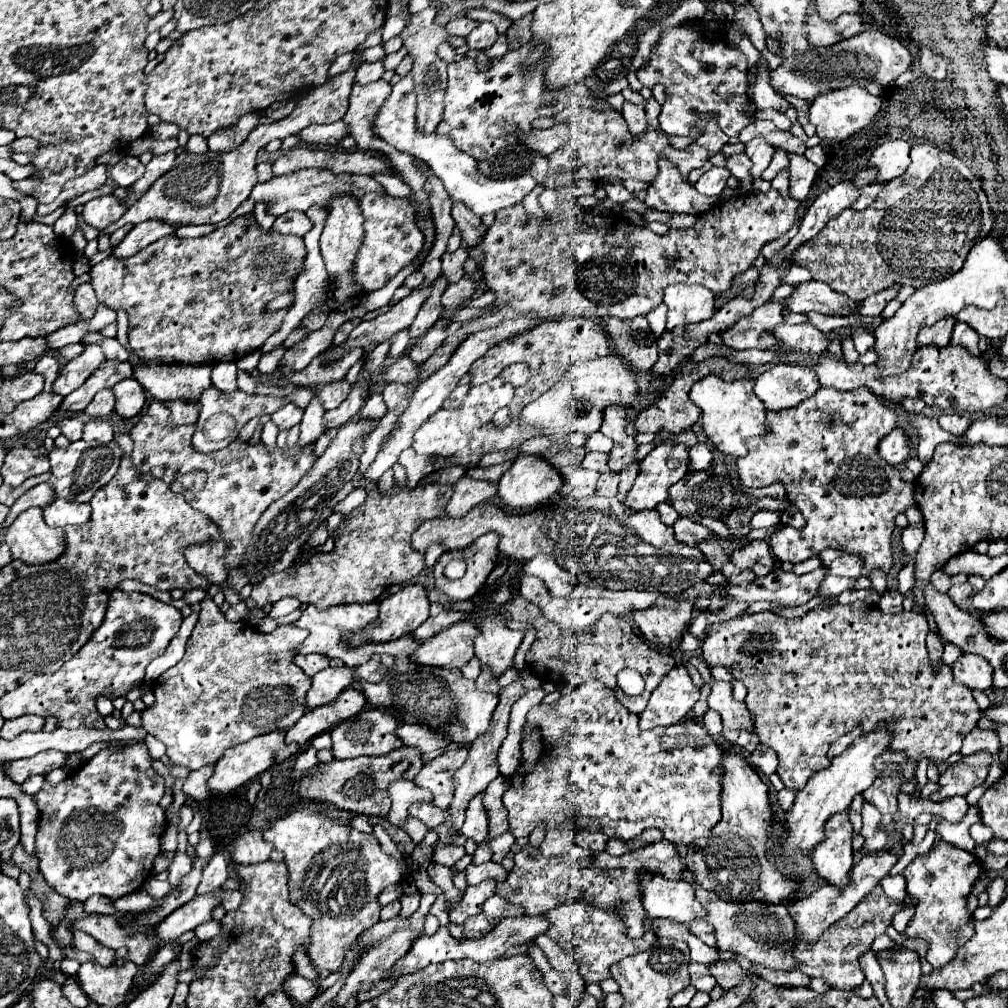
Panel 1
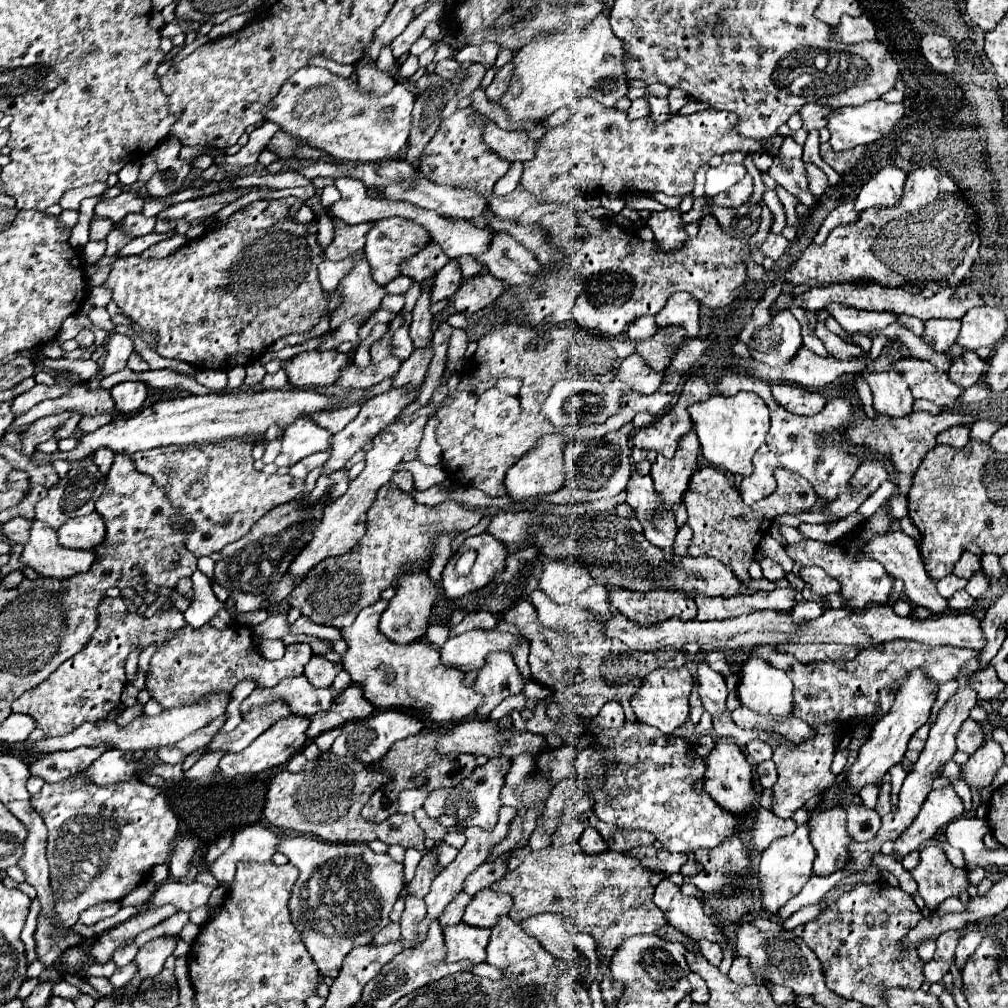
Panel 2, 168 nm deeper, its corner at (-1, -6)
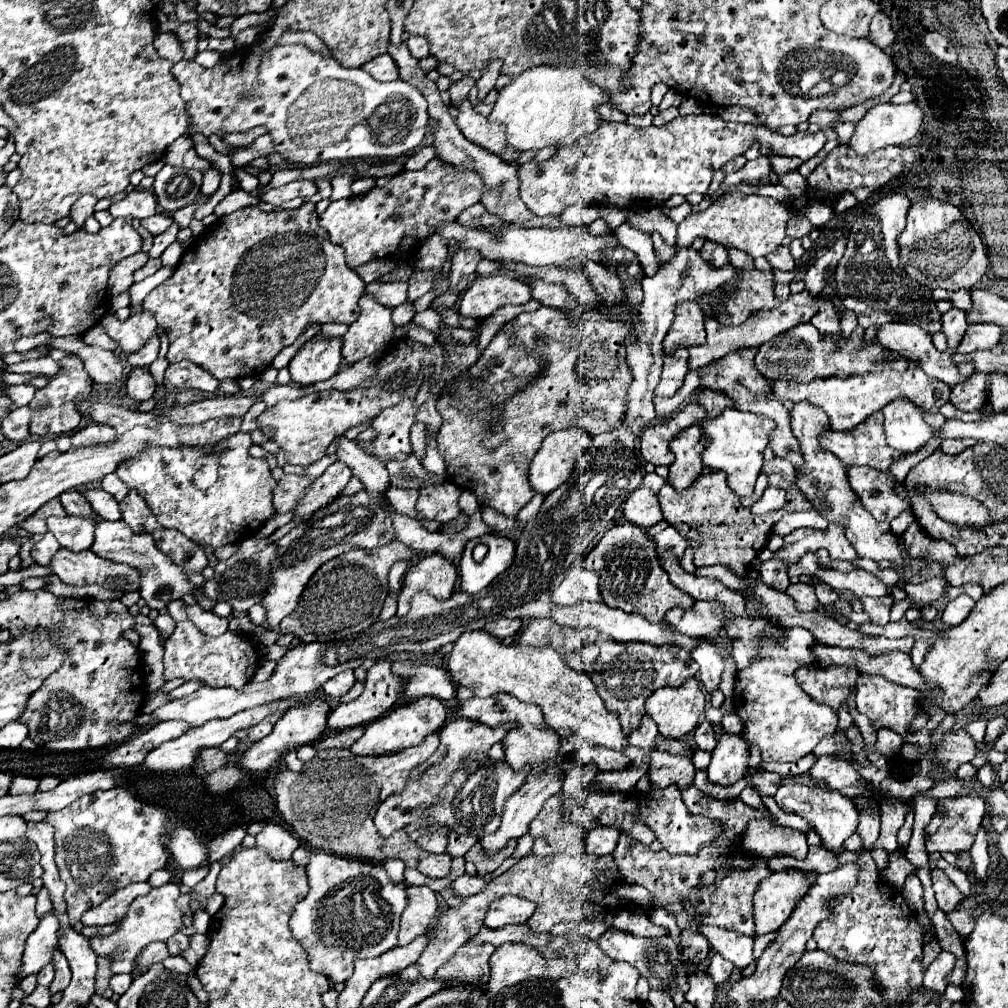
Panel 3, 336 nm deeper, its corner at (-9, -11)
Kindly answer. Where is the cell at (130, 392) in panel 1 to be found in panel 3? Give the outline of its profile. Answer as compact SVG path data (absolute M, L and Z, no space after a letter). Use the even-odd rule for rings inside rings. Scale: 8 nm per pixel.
M133 368L127 378L127 396L137 404L151 400L155 392L155 378L149 374L149 368Z

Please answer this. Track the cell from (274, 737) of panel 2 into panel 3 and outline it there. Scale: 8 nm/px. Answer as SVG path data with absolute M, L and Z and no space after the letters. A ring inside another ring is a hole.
M307 698L305 702L301 702L295 708L289 708L283 718L275 724L273 732L269 736L265 736L261 742L255 742L251 748L247 748L241 758L239 764L243 770L251 770L251 772L265 772L269 768L273 768L287 752L297 750L305 744L315 744L327 728L327 714L329 714L329 704L323 702L321 698Z

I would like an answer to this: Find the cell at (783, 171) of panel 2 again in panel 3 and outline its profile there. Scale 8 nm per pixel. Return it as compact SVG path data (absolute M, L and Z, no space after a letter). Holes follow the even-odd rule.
M773 156L771 158L771 164L775 166L775 174L779 176L779 178L783 178L785 174L789 174L789 172L795 172L803 162L801 160L797 160L797 158L783 158L783 156Z

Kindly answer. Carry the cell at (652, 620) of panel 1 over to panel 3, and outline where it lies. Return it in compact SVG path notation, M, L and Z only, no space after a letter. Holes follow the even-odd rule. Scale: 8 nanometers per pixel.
M631 524L631 534L625 534L625 550L615 550L611 554L605 550L593 550L591 554L591 570L597 570L601 574L599 590L605 604L609 604L611 608L641 614L649 622L661 622L669 608L691 608L695 602L691 596L685 596L685 592L669 582L667 572L659 564L655 542L645 534L643 528Z

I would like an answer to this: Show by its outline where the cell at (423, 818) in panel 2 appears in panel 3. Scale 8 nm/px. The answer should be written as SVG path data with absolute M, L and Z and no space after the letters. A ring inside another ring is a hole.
M453 830L453 832L449 832L447 854L451 854L451 856L465 856L477 844L477 840L479 838L475 838L475 836L461 836L461 834L457 834Z

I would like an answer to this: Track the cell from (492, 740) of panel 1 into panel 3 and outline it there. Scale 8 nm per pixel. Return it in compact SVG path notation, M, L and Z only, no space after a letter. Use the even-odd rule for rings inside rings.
M427 884L409 886L407 894L409 894L409 906L403 910L401 916L399 946L405 946L417 936L421 936L431 924L433 916L437 914L437 894Z

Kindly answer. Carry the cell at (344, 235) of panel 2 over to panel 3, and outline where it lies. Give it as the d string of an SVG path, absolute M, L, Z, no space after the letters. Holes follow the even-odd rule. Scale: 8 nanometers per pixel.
M435 156L423 170L401 170L383 188L373 188L359 198L341 198L329 204L321 214L321 228L329 232L333 244L345 248L345 260L349 268L357 268L375 258L387 258L395 252L415 250L417 240L425 240L433 234L427 226L429 218L443 222L455 220L457 214L469 204L477 204L485 192L481 176L473 170L461 170L447 166Z

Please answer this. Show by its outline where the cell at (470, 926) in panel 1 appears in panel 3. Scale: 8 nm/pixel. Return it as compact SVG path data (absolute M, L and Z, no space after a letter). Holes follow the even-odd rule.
M465 942L455 956L437 970L437 980L441 982L469 982L487 984L489 980L489 956L495 952L491 944Z

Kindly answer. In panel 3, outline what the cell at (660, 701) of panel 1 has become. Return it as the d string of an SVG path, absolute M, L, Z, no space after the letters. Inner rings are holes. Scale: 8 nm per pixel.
M695 678L679 688L659 688L645 702L645 712L657 722L661 736L681 738L699 724L705 708L705 694Z

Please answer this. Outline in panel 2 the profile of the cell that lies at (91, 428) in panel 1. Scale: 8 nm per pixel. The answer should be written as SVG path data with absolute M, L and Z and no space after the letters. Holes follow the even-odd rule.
M105 449L97 451L97 455L95 455L95 463L97 463L101 475L107 477L107 473L109 473L109 469L111 469L111 465L113 465L113 453L111 453L111 451L105 451Z

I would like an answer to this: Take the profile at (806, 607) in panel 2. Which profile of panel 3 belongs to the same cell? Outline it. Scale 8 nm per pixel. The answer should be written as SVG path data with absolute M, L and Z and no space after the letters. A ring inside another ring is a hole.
M791 628L783 642L761 640L761 658L753 666L735 674L735 712L743 722L749 740L759 746L763 758L795 762L817 746L817 742L837 730L837 714L827 706L807 696L795 682L793 672L813 660L809 646L815 642L807 628Z

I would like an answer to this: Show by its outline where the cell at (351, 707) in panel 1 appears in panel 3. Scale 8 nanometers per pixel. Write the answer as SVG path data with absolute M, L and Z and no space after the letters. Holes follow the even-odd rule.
M387 660L375 662L367 670L365 690L363 694L347 704L339 704L327 718L329 730L345 730L369 724L377 718L381 718L385 712L393 708L393 704L399 698L401 692L401 680L391 674L391 666Z

